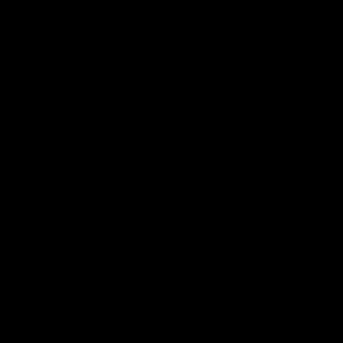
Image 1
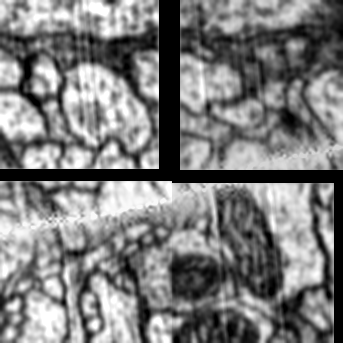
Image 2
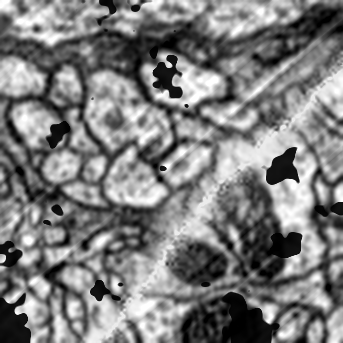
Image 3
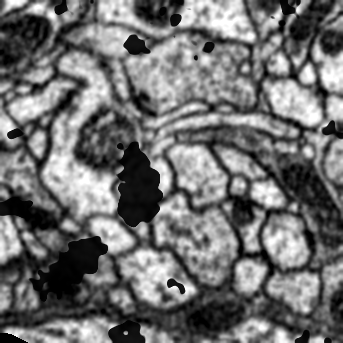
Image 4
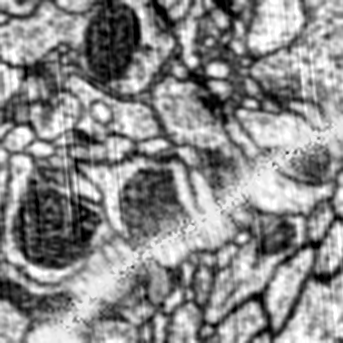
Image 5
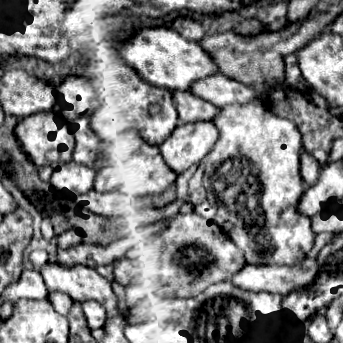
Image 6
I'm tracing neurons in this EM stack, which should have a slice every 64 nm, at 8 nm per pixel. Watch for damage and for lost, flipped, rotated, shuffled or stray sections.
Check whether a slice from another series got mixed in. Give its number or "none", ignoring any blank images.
5

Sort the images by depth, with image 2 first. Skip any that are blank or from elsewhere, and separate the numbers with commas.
2, 3, 6, 4

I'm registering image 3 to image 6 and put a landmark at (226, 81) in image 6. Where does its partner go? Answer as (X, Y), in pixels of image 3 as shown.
(228, 103)

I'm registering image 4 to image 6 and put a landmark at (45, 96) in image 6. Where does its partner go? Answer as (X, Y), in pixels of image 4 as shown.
(278, 284)

